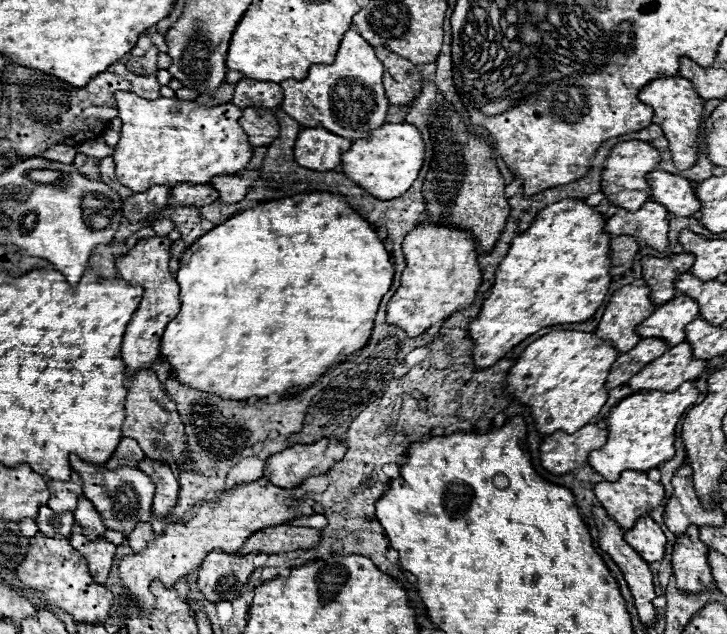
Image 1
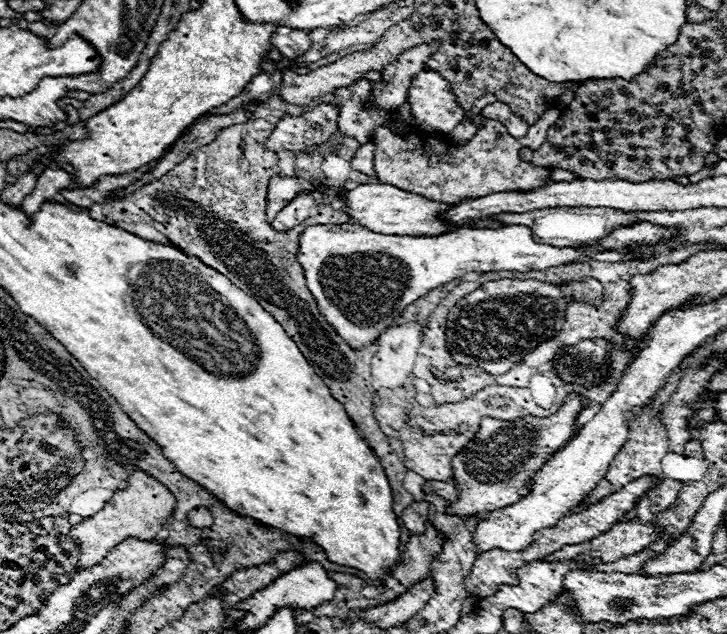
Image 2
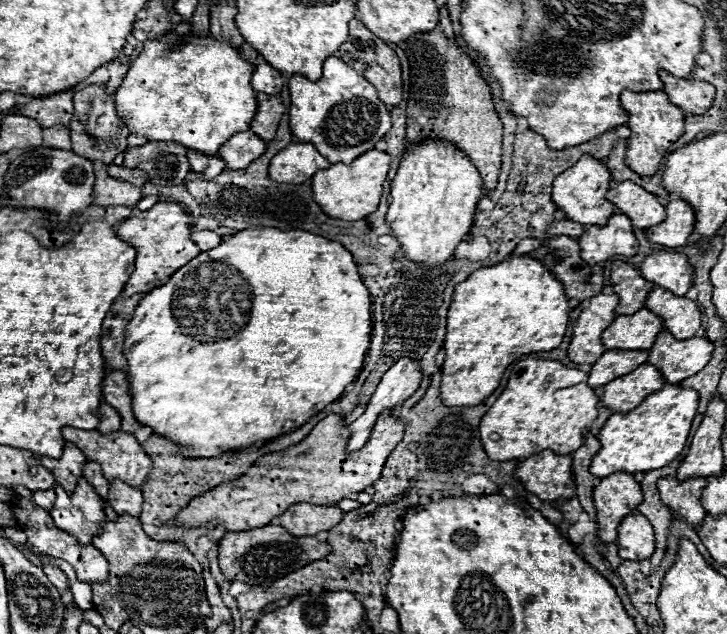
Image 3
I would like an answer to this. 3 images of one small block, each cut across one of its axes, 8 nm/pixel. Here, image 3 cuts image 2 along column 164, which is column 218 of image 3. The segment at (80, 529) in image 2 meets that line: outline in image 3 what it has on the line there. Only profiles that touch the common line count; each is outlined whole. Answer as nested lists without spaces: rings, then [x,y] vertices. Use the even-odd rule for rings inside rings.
[[[386,410],[376,420],[368,442],[356,450],[346,452],[346,442],[350,438],[348,424],[342,414],[330,414],[318,422],[318,426],[296,446],[286,452],[262,456],[250,470],[238,480],[224,482],[204,496],[194,498],[180,514],[170,520],[174,526],[200,526],[200,524],[224,524],[226,532],[240,532],[248,528],[268,526],[276,516],[286,512],[296,502],[312,504],[334,504],[348,494],[360,494],[364,488],[372,486],[386,464],[390,452],[398,446],[404,436],[404,420]]]

